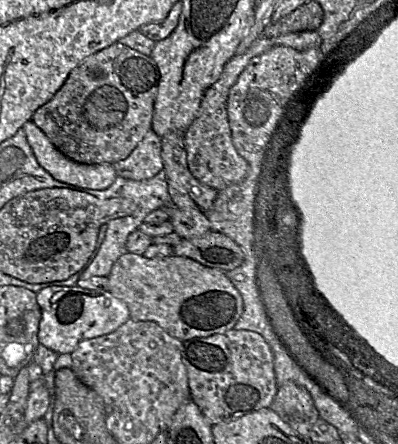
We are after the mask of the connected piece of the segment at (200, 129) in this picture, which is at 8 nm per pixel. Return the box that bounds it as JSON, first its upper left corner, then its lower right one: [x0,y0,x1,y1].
[183,30,321,191]

